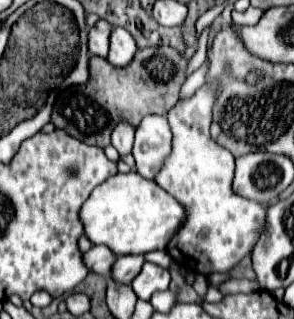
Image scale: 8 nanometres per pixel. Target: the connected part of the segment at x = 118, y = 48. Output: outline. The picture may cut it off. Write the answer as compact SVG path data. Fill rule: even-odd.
M112 27L110 33L110 51L108 51L108 61L114 67L126 67L126 63L132 61L136 53L136 41L124 27Z

